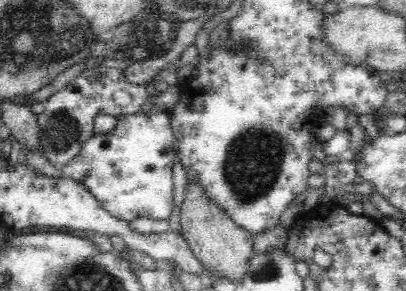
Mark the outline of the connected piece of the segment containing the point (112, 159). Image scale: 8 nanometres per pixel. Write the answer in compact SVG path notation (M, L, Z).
M165 112L131 114L125 116L117 129L107 135L95 134L81 146L80 152L61 167L61 175L82 185L101 203L111 216L123 221L133 221L138 217L169 220L174 208L173 199L173 159L175 159L174 132L170 118Z

